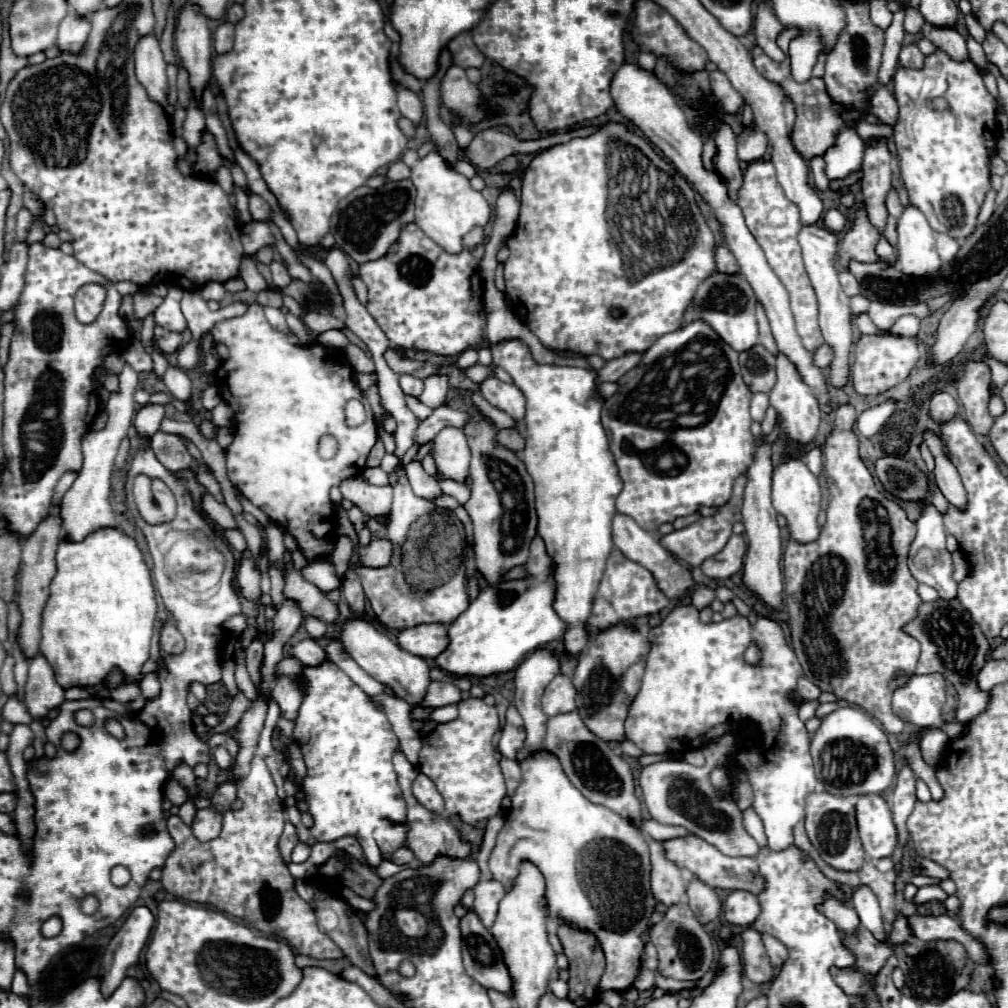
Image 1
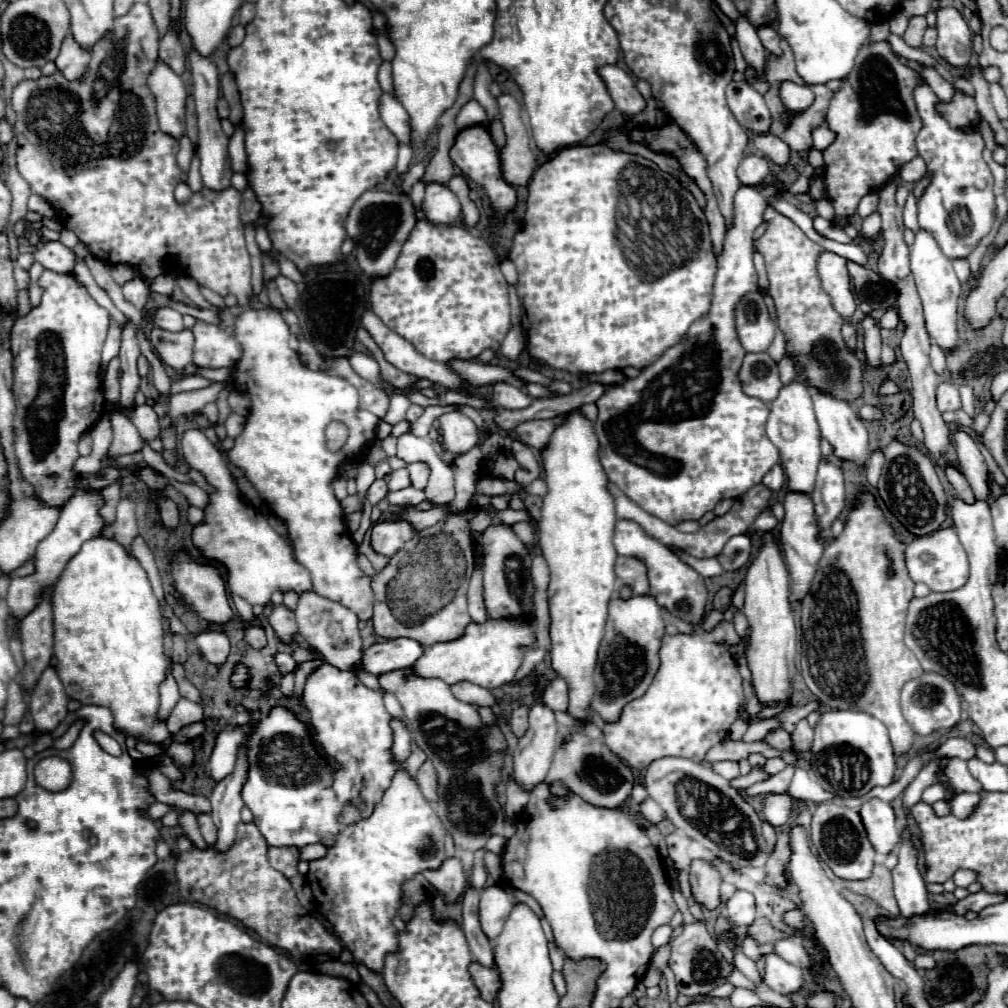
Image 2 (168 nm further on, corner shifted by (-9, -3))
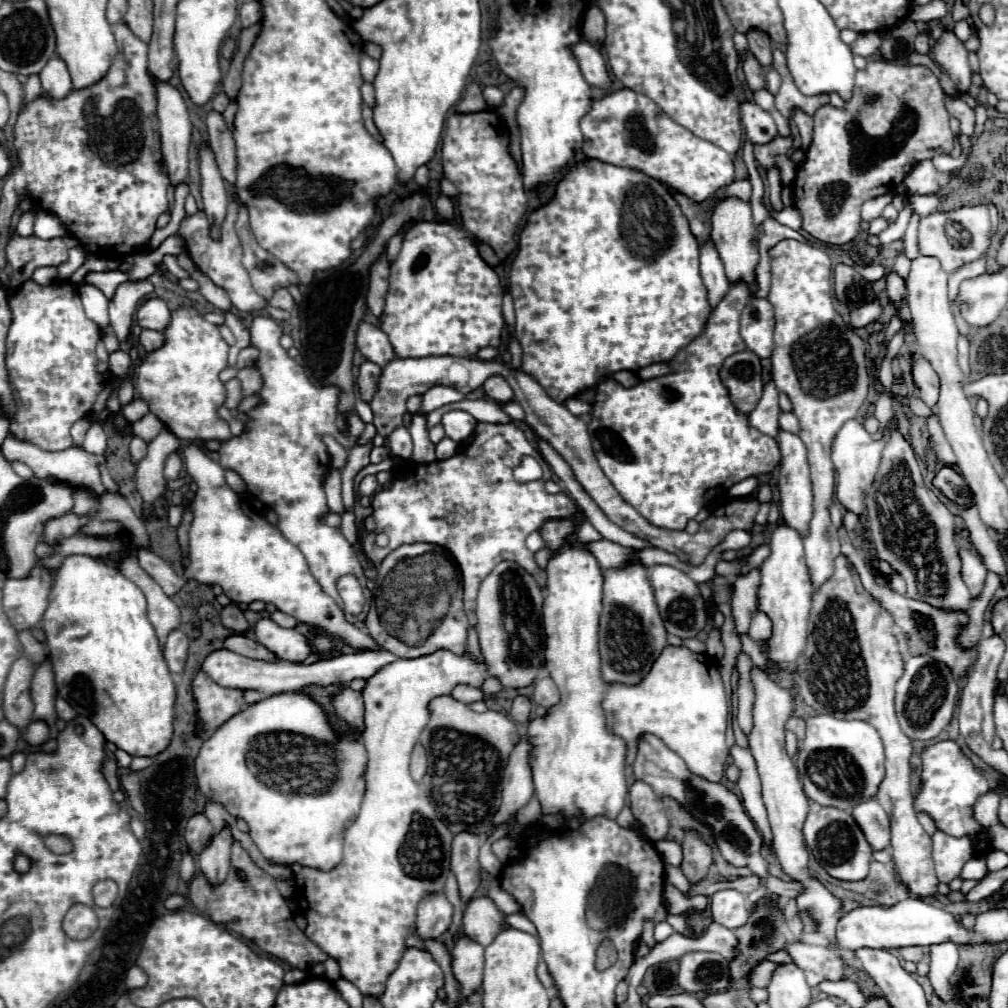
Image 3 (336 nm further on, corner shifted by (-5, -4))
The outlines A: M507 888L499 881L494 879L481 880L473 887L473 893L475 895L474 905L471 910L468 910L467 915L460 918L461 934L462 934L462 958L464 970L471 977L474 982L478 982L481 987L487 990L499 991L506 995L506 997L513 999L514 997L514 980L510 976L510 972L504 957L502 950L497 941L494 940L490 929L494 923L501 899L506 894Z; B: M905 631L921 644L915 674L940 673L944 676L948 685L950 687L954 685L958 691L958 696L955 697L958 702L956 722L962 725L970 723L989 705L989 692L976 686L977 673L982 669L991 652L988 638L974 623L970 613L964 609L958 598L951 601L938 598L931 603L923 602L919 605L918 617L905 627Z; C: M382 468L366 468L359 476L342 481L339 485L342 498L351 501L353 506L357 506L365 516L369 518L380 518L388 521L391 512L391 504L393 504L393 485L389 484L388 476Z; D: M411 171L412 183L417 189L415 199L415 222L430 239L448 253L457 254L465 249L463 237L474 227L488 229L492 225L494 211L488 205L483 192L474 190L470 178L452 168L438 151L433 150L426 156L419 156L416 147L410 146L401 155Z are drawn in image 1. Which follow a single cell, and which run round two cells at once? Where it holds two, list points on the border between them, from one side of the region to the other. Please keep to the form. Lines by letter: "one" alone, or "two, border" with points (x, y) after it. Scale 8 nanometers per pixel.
A: two, border (471, 910), (480, 920), (489, 930)
B: one
C: two, border (360, 474), (366, 481), (372, 484), (388, 484)
D: one

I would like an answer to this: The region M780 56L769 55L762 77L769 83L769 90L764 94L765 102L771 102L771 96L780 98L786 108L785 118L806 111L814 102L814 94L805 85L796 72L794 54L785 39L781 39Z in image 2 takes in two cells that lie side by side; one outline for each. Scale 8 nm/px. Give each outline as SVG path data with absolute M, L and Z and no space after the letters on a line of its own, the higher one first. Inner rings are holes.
M781 39L780 48L782 53L780 56L769 55L768 62L764 68L762 77L769 83L769 90L764 94L765 102L771 102L771 96L779 98L780 84L785 81L804 86L805 81L801 79L799 73L796 72L794 62L794 54L785 39Z
M788 81L780 84L779 98L786 108L785 118L806 111L814 102L814 94L810 87Z

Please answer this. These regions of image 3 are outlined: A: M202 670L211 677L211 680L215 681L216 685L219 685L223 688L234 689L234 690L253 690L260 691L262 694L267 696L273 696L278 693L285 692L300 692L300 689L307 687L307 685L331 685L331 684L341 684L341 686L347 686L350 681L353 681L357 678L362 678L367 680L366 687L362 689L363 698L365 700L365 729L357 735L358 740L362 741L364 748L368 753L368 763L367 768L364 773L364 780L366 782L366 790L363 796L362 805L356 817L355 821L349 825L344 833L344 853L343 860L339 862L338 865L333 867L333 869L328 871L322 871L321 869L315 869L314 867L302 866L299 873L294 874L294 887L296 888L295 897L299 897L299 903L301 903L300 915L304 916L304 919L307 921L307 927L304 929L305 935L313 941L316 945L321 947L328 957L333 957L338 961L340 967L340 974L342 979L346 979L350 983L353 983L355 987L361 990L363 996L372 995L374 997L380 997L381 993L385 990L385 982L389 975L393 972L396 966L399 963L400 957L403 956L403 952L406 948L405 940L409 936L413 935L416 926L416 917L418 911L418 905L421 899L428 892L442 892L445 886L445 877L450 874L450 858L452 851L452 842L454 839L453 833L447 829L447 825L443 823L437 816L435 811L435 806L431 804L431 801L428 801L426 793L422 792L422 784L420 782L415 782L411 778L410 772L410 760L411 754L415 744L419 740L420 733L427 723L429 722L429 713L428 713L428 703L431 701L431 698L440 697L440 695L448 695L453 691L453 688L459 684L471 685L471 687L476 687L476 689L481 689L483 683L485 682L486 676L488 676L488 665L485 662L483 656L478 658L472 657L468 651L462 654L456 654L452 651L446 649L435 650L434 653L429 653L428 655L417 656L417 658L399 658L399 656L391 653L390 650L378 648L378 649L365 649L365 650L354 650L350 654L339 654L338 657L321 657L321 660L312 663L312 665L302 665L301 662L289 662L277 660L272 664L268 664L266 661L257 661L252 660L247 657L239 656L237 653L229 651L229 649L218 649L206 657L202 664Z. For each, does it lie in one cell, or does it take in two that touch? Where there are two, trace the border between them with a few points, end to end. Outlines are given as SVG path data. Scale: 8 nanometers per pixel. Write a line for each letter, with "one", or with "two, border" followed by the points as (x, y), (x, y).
A: two, border (400, 658), (386, 664), (373, 676), (366, 679)

